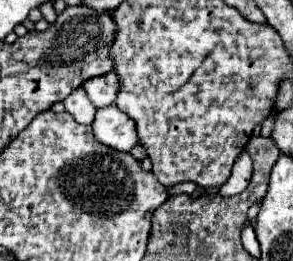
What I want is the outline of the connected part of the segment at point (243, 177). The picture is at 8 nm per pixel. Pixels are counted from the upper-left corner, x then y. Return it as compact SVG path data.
M242 152L238 156L238 160L234 162L234 168L232 168L232 174L230 174L228 182L224 186L220 186L218 192L222 196L234 196L248 186L250 178L252 178L252 162L250 162L250 156L246 152Z

